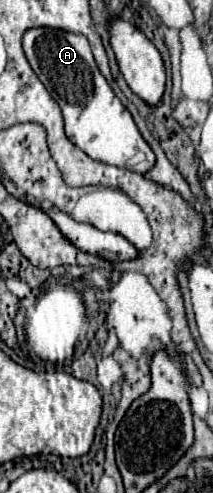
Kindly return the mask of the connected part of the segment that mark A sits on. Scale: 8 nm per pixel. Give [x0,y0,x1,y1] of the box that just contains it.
[24,27,156,173]

